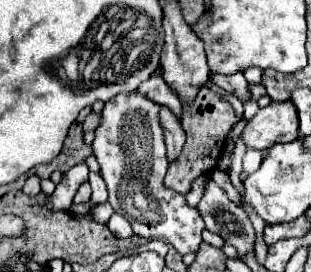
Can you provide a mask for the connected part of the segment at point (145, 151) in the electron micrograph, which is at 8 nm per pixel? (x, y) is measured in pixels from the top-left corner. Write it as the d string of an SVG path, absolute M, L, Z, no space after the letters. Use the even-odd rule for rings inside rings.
M136 91L116 95L112 101L106 103L102 111L102 123L96 129L96 139L92 147L94 147L94 157L100 163L102 179L106 181L106 187L108 187L108 203L114 207L116 213L120 213L132 225L134 233L146 239L166 241L180 255L196 253L202 243L200 233L204 231L204 221L200 219L200 211L196 207L186 205L184 195L164 185L164 175L168 171L168 157L164 147L164 135L158 123L158 105Z

